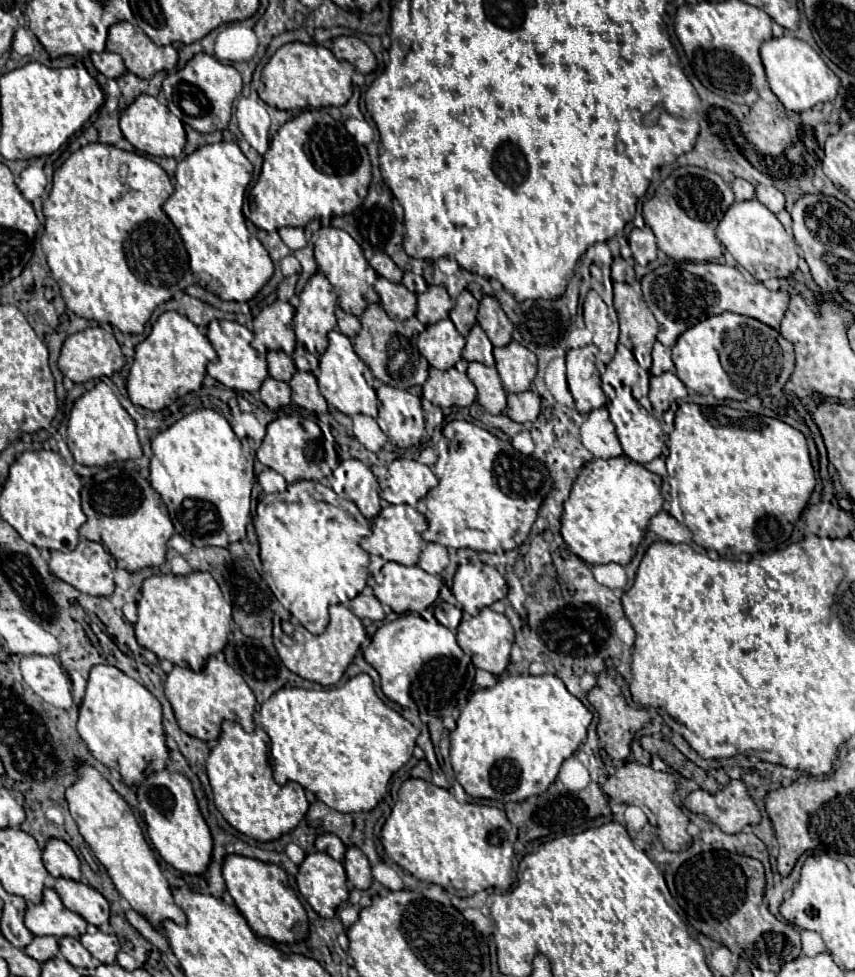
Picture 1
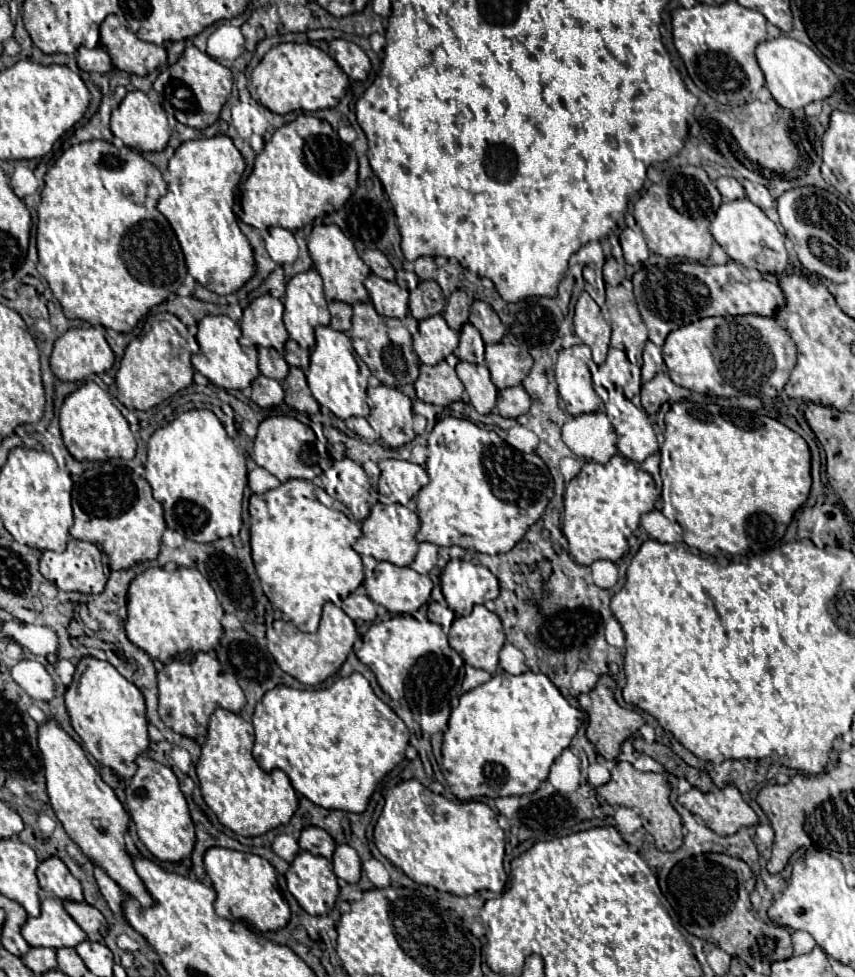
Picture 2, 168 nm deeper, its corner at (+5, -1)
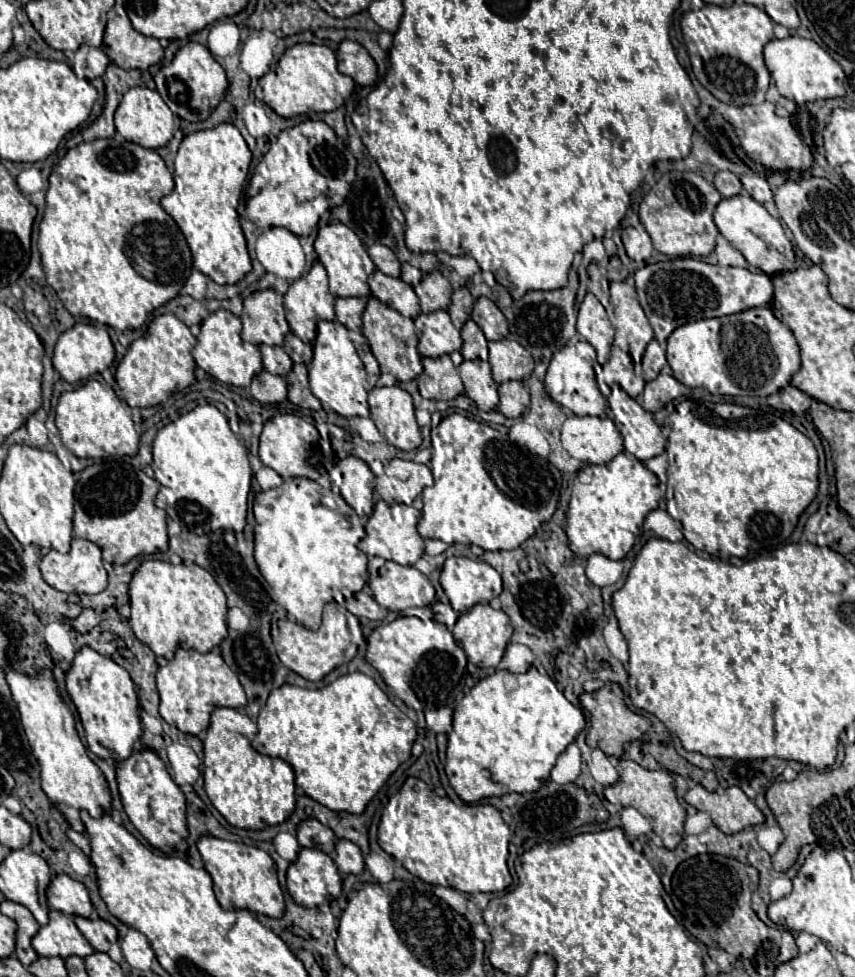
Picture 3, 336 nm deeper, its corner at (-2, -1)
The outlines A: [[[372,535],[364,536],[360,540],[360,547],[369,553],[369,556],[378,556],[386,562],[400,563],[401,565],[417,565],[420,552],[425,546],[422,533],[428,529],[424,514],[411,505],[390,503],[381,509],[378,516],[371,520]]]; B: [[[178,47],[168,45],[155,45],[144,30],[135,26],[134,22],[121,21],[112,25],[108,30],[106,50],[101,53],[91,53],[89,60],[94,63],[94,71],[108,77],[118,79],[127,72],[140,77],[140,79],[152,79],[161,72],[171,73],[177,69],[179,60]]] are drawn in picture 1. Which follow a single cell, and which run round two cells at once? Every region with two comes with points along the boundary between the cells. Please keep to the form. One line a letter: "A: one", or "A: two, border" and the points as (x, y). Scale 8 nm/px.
A: one
B: two, border (106, 50), (115, 52), (122, 59), (127, 71)

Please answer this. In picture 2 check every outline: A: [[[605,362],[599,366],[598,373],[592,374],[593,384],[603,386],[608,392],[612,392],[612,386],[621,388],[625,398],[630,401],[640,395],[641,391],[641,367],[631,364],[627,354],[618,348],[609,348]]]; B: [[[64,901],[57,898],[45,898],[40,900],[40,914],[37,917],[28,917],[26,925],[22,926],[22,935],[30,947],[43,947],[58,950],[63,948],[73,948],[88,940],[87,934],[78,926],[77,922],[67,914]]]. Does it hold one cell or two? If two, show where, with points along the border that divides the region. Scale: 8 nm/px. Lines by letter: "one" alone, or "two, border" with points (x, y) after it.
A: one
B: one

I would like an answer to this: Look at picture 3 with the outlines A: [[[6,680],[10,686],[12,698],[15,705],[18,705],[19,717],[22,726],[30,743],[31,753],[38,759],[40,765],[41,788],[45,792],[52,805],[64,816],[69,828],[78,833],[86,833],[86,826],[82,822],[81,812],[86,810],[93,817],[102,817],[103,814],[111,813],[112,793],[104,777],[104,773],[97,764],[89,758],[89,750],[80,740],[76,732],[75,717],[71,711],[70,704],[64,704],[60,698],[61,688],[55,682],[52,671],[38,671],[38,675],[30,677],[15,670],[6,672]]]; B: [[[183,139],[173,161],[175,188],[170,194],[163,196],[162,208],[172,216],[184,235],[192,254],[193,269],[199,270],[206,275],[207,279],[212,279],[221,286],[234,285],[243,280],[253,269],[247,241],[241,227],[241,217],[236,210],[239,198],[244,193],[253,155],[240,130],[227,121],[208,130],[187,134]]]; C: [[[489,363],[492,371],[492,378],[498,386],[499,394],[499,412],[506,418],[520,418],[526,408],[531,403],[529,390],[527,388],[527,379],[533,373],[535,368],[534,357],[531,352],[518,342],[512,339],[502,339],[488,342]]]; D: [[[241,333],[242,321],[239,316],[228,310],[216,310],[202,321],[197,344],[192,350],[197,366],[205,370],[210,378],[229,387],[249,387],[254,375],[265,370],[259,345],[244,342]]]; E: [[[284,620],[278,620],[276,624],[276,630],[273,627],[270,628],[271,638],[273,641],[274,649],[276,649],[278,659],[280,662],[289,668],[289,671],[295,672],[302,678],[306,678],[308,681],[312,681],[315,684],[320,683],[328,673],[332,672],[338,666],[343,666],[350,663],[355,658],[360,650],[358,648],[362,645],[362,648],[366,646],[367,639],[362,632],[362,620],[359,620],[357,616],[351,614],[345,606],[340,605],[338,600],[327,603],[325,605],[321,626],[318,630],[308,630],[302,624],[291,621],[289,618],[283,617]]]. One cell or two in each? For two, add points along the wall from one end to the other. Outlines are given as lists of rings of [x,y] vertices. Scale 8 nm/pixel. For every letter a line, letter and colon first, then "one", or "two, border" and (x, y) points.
A: one
B: one
C: two, border (525, 382), (523, 380), (508, 380), (498, 384)
D: one
E: one

